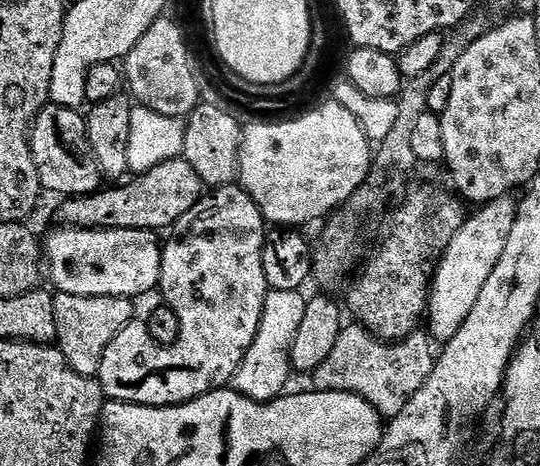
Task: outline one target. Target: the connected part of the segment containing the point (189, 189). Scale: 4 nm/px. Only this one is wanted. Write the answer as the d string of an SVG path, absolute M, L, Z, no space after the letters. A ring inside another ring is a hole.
M183 157L174 158L170 161L164 161L160 165L156 165L150 171L133 177L132 182L127 182L110 186L112 188L99 189L93 194L85 196L69 197L62 202L60 208L60 216L66 221L67 225L77 227L84 230L99 230L105 228L112 229L136 229L151 230L160 232L160 229L169 229L173 227L180 217L184 216L195 204L202 198L204 194L203 182L196 174L196 171L188 164Z

